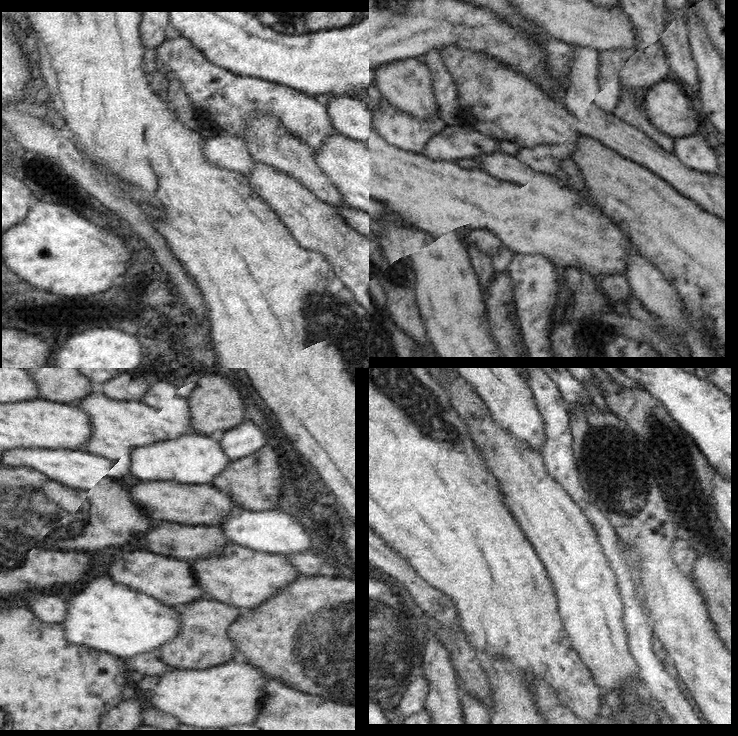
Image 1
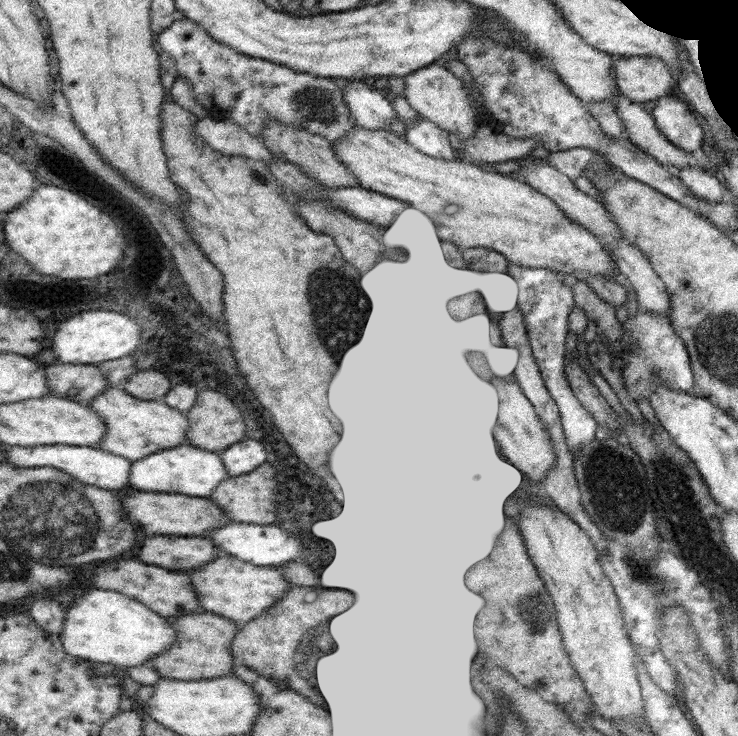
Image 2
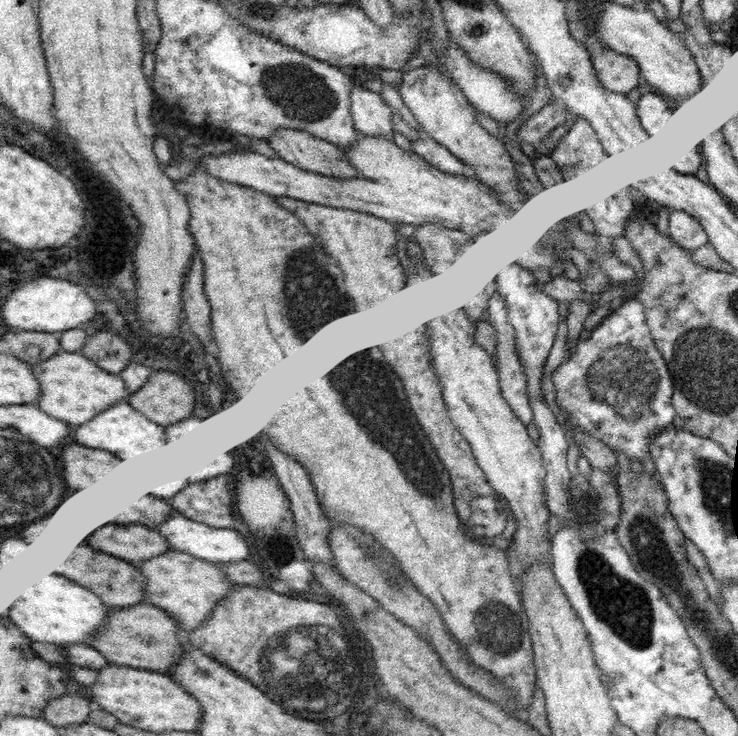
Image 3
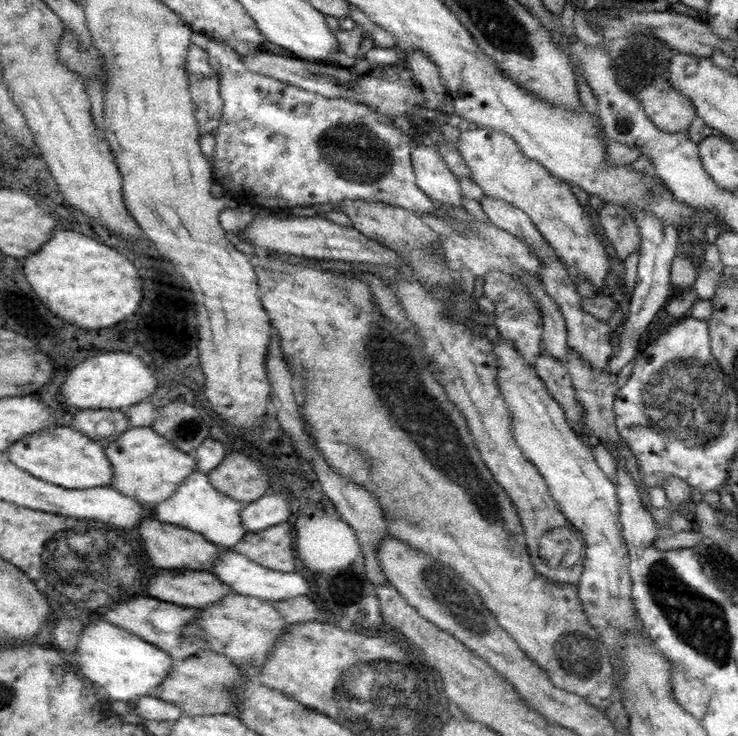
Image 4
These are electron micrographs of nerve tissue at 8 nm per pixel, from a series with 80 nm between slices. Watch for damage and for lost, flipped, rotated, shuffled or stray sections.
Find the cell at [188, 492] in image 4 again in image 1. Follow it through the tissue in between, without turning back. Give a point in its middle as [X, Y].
[193, 459]

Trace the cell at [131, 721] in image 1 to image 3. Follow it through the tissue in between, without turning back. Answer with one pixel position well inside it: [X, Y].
[72, 710]

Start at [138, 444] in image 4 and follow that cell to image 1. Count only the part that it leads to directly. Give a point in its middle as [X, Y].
[122, 431]

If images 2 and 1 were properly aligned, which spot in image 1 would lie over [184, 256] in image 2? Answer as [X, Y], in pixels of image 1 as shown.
[177, 274]

